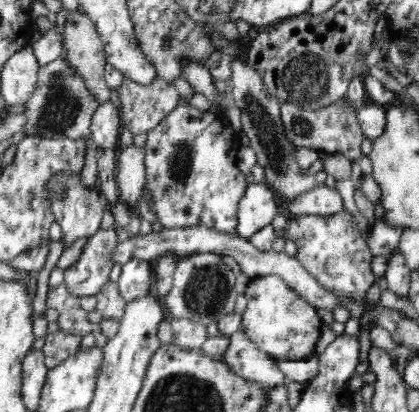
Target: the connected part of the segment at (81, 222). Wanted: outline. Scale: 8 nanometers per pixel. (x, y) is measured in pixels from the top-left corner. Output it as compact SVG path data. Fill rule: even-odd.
M59 174L58 177L51 178L49 184L50 209L54 214L54 221L61 226L63 248L71 247L78 239L89 239L100 229L103 218L104 207L99 200L99 192L84 188L80 180L80 174Z

